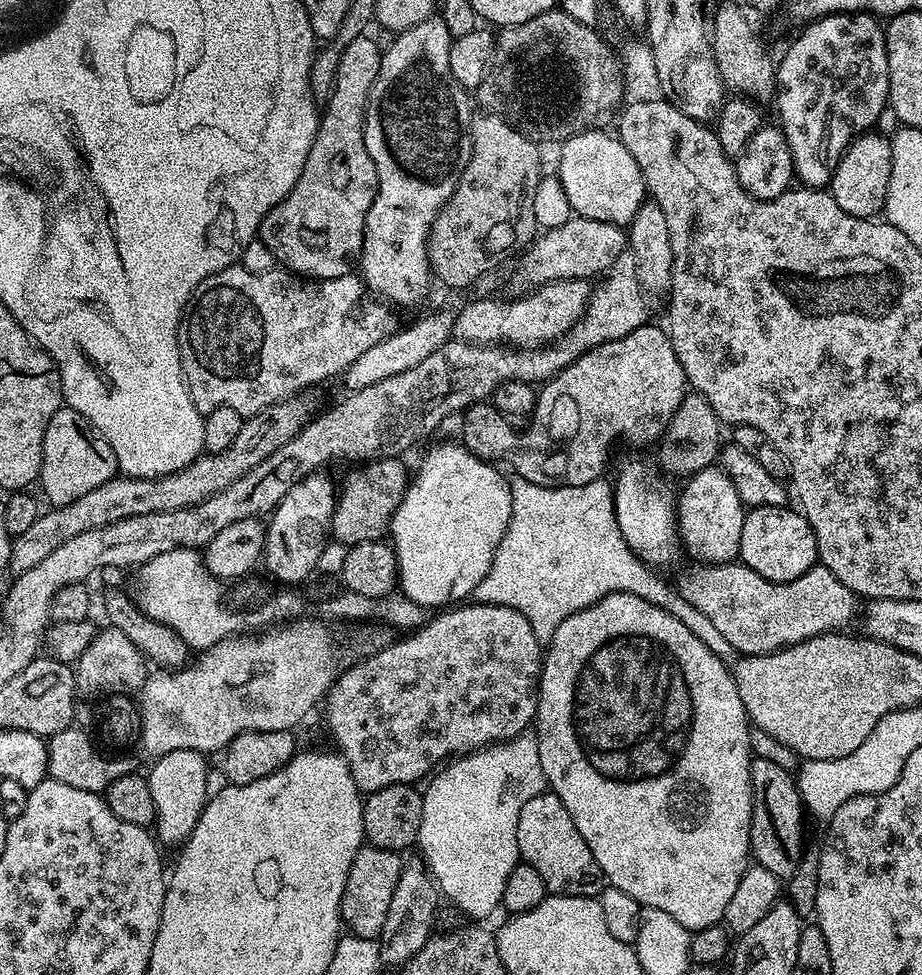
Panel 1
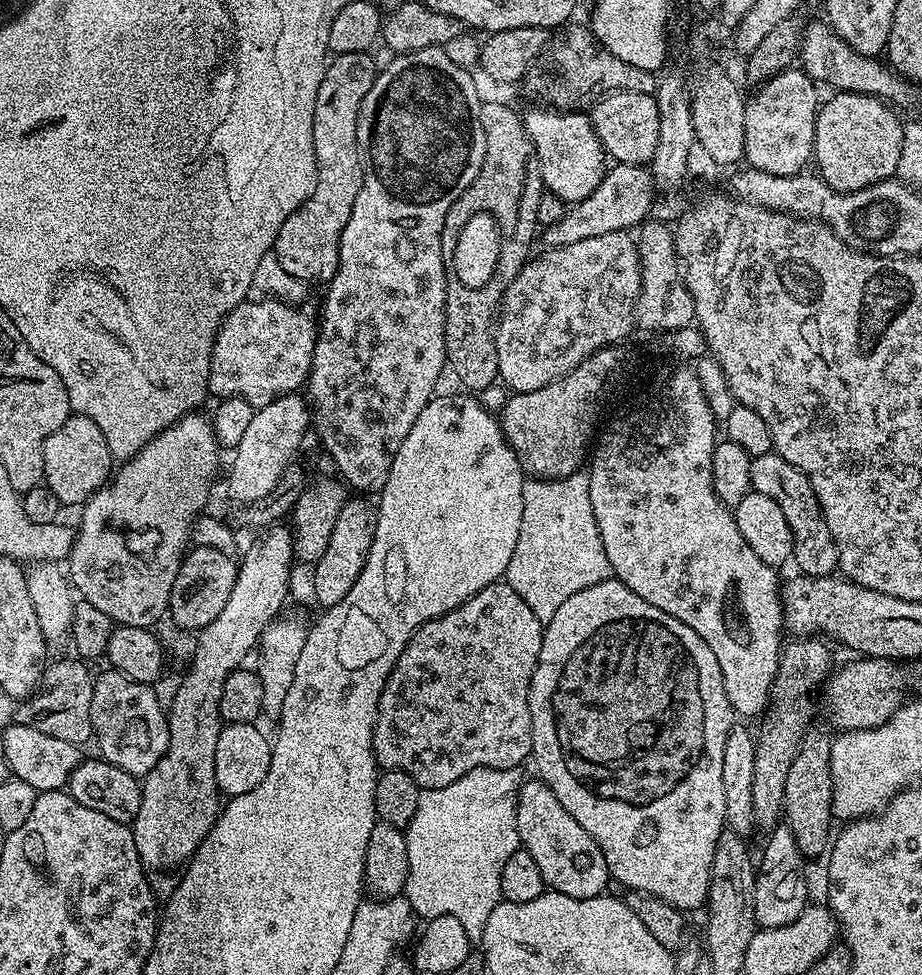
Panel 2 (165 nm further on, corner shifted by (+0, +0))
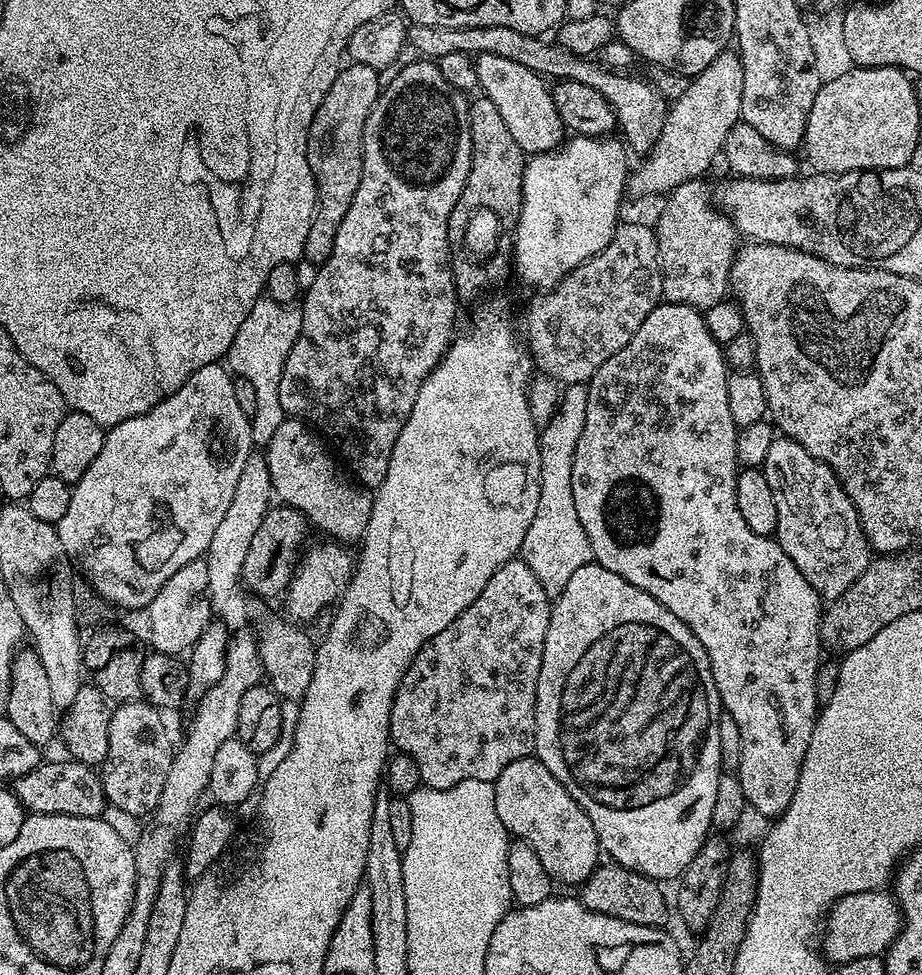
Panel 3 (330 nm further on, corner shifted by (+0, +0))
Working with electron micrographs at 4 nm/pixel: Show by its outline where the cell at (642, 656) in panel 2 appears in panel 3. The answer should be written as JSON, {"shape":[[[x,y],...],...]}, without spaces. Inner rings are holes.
{"shape":[[[595,562],[584,564],[582,570],[577,570],[570,577],[570,582],[566,582],[566,590],[562,590],[562,594],[552,600],[550,626],[546,630],[546,642],[542,650],[542,670],[538,674],[538,686],[536,687],[536,750],[534,756],[535,759],[543,762],[546,770],[550,770],[550,774],[554,774],[554,778],[558,778],[558,782],[562,782],[562,786],[566,786],[570,798],[574,798],[574,802],[578,802],[578,806],[582,806],[582,810],[586,810],[590,822],[594,822],[594,830],[600,839],[600,847],[606,853],[607,859],[611,863],[620,864],[623,868],[628,868],[632,872],[648,876],[657,882],[665,882],[664,880],[675,881],[684,873],[686,866],[690,866],[694,854],[698,854],[698,850],[703,846],[704,841],[708,839],[710,833],[713,831],[712,815],[714,814],[714,797],[718,795],[718,778],[722,774],[720,766],[720,743],[718,742],[718,722],[720,721],[721,715],[722,705],[720,695],[716,689],[714,674],[712,673],[712,667],[708,661],[706,650],[700,645],[698,638],[694,638],[692,631],[681,620],[674,618],[674,614],[670,614],[670,610],[666,610],[666,606],[662,606],[657,600],[650,598],[650,594],[646,594],[642,590],[638,590],[630,582],[626,582],[626,578],[614,574],[614,570],[606,570],[601,564]]]}

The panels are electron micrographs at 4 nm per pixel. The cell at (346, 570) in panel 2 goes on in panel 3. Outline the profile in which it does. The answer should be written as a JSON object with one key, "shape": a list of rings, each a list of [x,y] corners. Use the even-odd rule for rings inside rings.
{"shape":[[[296,417],[285,418],[265,447],[264,457],[270,470],[273,493],[281,503],[298,509],[315,529],[317,527],[330,535],[327,537],[337,543],[351,544],[363,539],[369,515],[373,512],[373,493],[345,470],[311,425]]]}

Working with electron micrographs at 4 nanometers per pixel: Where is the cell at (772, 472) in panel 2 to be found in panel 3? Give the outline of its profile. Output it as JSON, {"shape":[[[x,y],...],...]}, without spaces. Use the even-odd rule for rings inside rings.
{"shape":[[[773,439],[770,450],[766,450],[762,471],[774,493],[774,506],[778,506],[774,538],[816,593],[825,601],[836,600],[874,559],[854,502],[850,502],[834,470],[793,440]]]}

